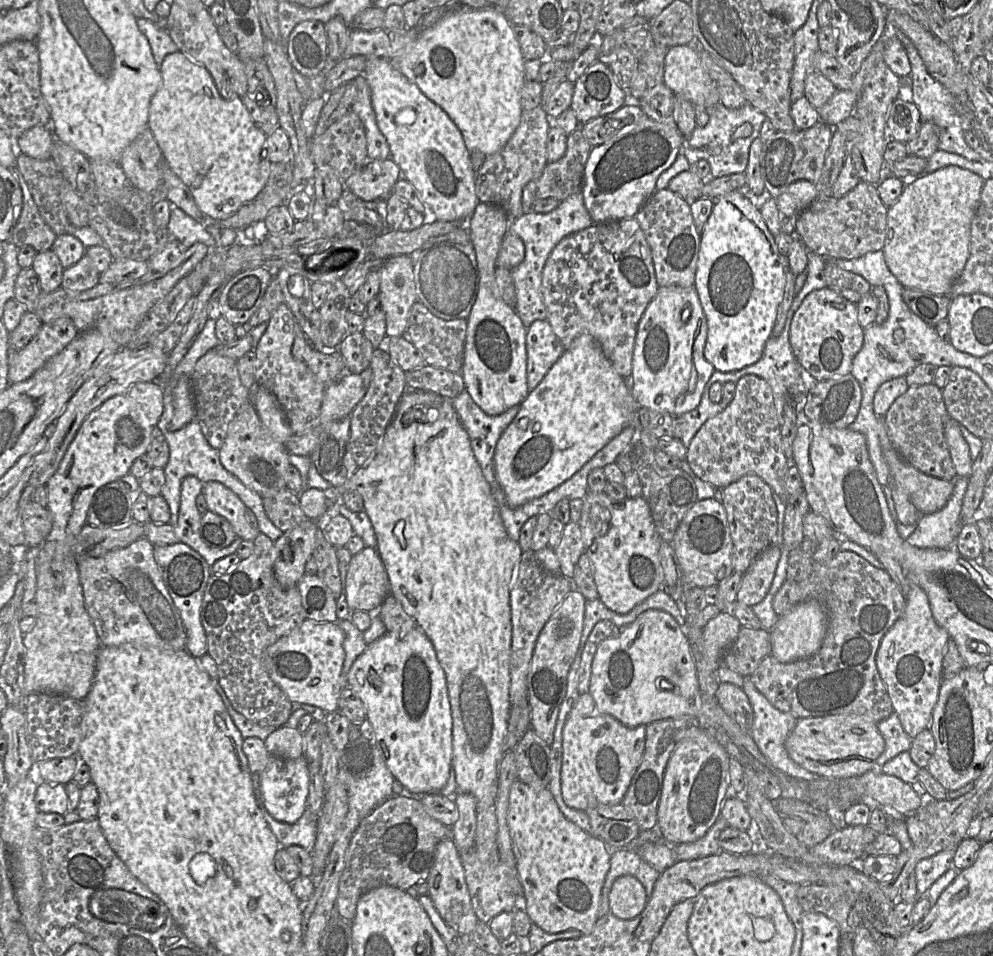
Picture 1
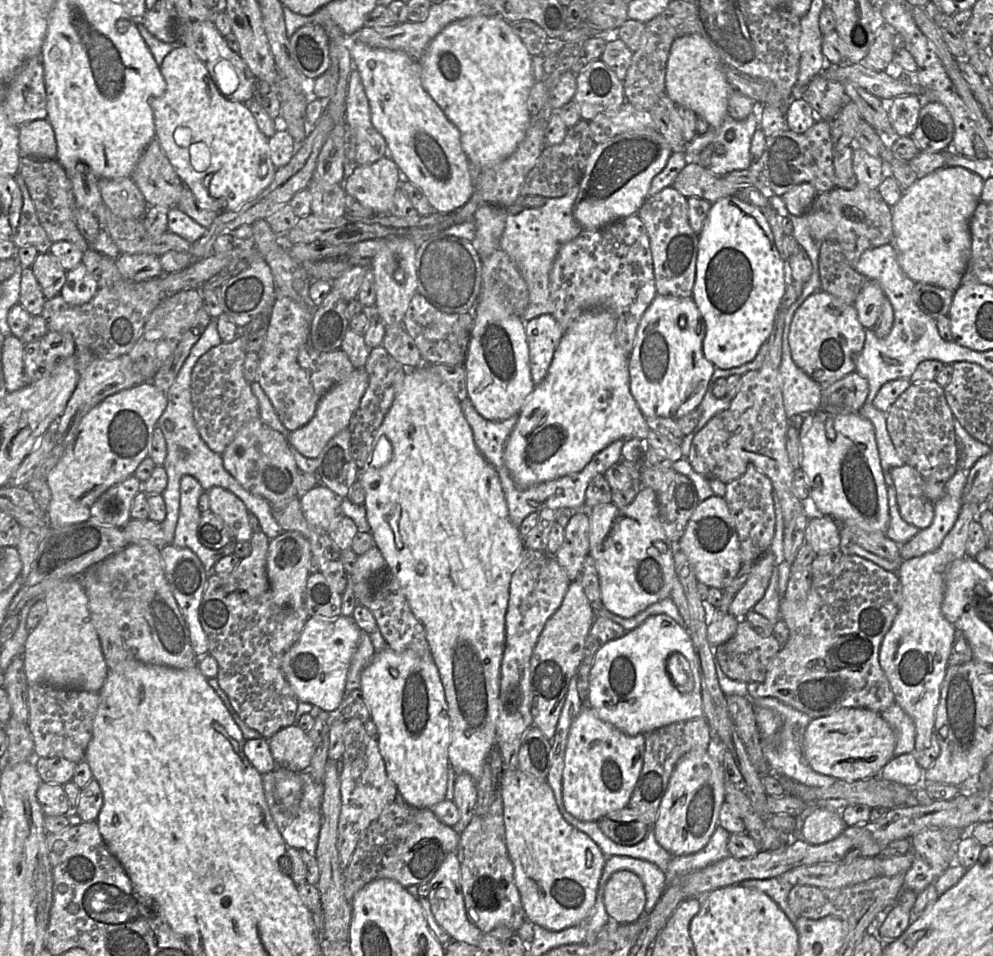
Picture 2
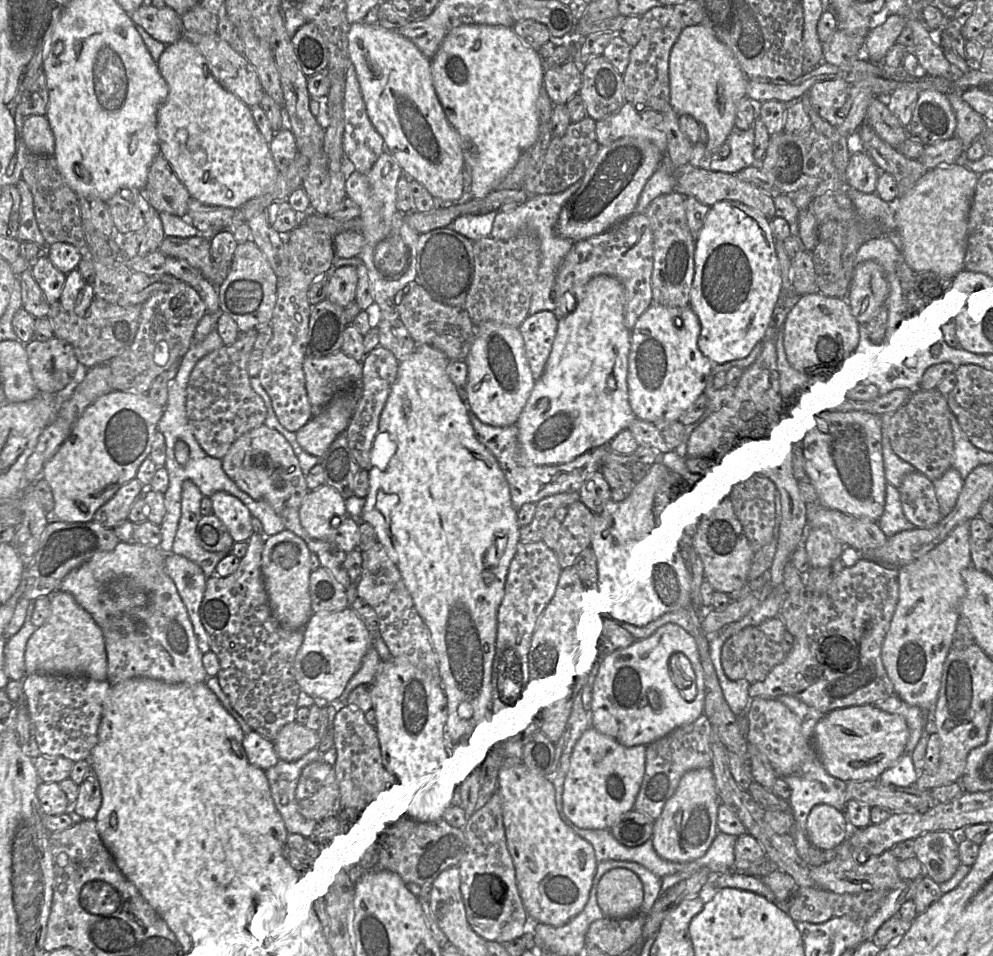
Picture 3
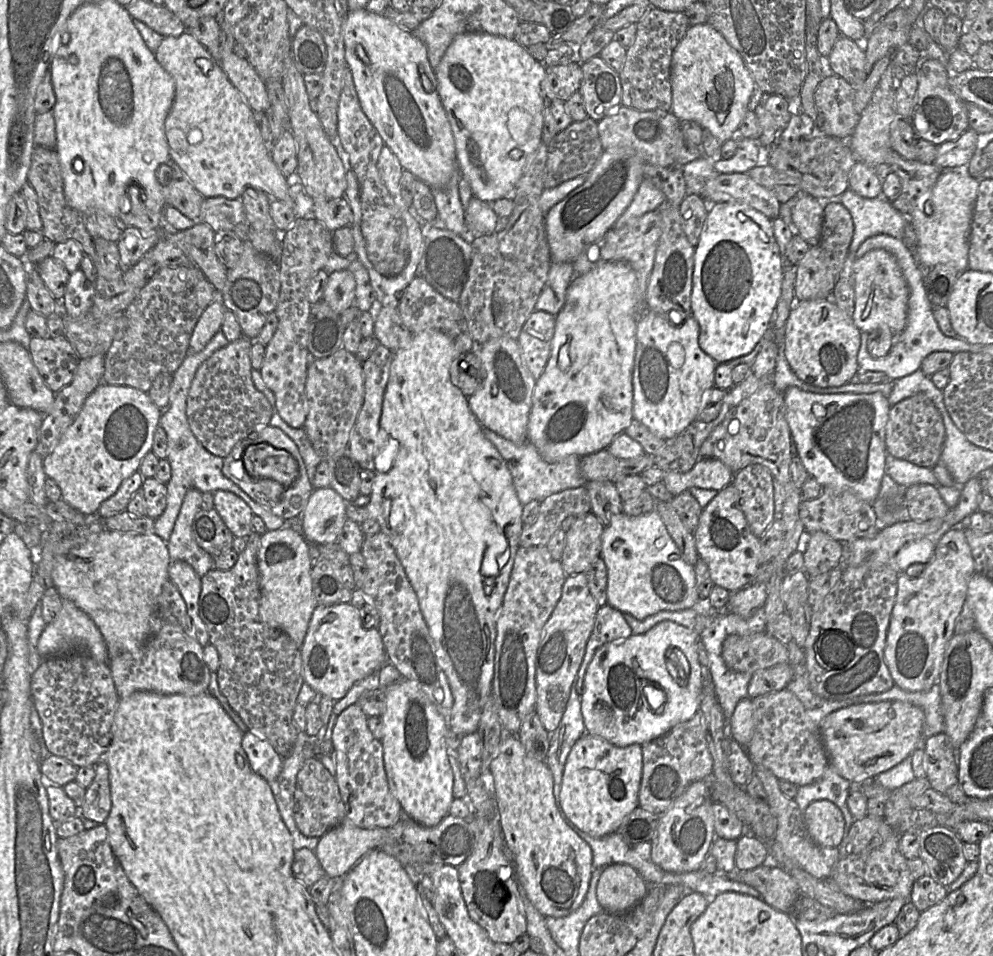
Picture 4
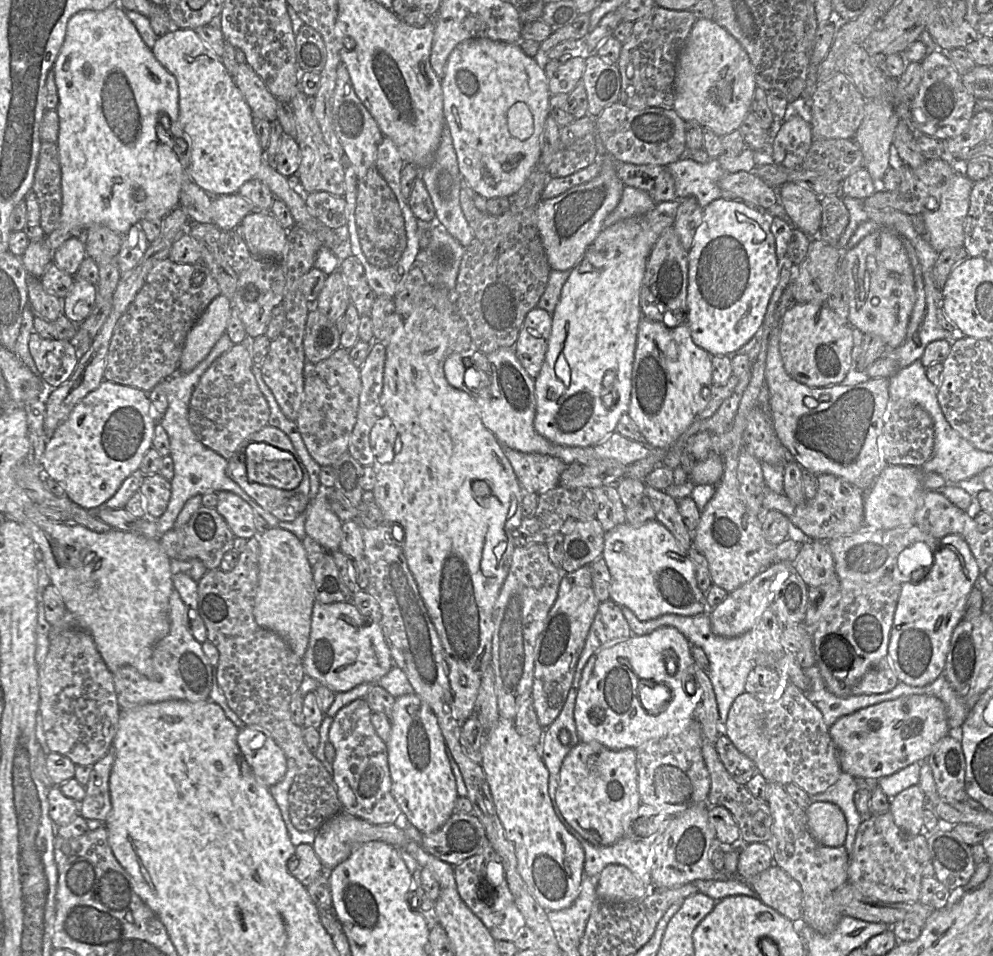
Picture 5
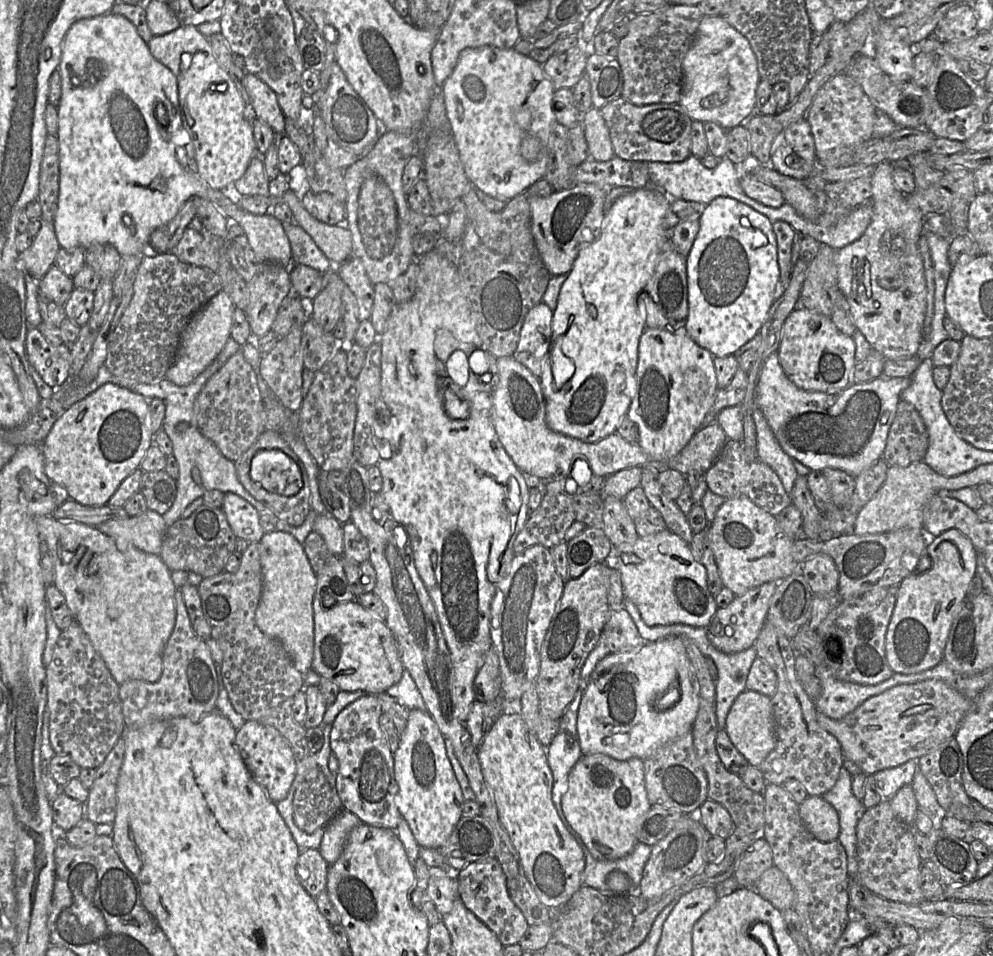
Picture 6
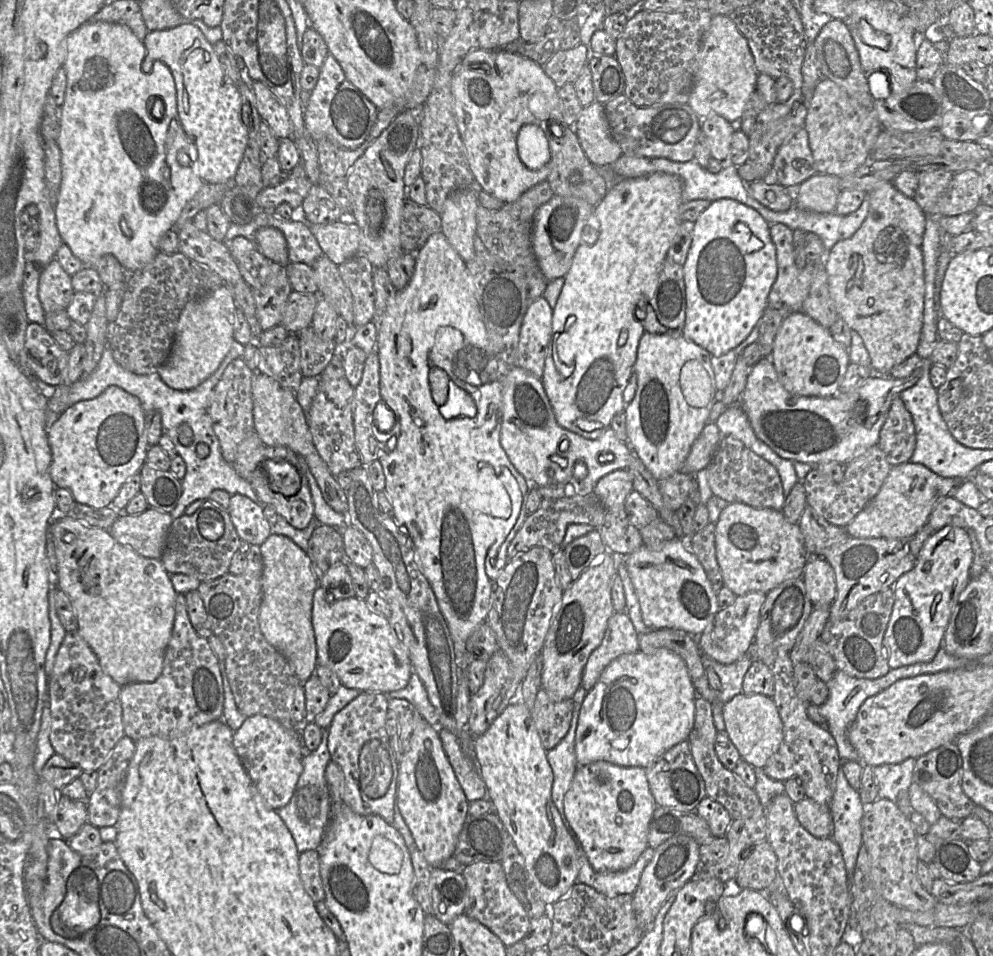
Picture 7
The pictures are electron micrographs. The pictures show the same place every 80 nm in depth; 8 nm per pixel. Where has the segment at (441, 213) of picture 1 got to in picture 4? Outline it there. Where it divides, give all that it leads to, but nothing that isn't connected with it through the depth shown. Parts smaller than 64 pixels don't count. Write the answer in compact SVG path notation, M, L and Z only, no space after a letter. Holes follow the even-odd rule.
M366 8L358 10L349 10L344 25L344 42L345 59L348 67L352 71L353 80L355 83L355 88L358 94L361 107L366 116L373 124L373 126L377 129L377 131L383 138L385 145L387 145L397 156L403 168L405 170L410 171L417 179L426 183L431 189L445 188L448 185L454 171L458 169L455 150L455 140L450 123L447 118L446 111L440 99L437 77L435 75L434 69L430 65L426 45L412 32L406 31L401 27L397 26L395 23L386 18L383 14L372 13L368 11Z

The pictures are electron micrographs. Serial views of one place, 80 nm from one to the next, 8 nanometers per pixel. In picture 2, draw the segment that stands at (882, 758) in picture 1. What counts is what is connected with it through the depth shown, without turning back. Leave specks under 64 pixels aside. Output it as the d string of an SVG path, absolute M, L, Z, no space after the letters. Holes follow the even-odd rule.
M896 702L881 714L896 733L894 757L913 753L916 741L916 727L913 719Z

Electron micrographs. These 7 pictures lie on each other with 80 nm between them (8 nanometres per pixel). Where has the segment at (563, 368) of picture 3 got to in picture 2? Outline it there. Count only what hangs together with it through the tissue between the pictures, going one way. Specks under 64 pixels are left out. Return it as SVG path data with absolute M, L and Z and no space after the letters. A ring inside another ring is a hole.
M596 308L581 313L564 332L546 377L520 410L505 446L505 465L519 486L529 487L579 472L596 453L616 440L638 438L645 443L650 429L630 392L628 356L617 343L615 329L614 314Z

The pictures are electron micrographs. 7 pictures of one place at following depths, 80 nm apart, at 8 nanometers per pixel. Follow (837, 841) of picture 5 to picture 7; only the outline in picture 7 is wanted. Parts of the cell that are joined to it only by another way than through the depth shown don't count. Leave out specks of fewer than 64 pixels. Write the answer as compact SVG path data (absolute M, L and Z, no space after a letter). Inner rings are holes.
M805 798L794 803L794 811L800 824L814 837L825 839L832 836L834 822L829 805Z

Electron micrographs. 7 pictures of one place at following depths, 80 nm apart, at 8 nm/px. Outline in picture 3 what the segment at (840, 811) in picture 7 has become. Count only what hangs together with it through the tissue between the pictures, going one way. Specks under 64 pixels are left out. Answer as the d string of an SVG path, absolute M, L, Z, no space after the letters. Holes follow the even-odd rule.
M816 759L810 763L810 768L806 772L782 777L790 788L789 796L790 812L794 819L794 826L797 829L806 831L806 821L811 809L817 804L828 804L839 811L845 811L846 800L845 791L847 782L831 776L822 764Z

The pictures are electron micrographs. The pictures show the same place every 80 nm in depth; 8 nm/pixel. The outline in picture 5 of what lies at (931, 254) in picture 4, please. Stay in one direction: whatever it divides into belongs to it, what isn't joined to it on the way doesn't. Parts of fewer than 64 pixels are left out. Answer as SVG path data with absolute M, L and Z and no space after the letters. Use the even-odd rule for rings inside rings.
M964 174L955 175L935 211L915 214L922 215L929 242L938 253L964 247L964 227L974 183Z

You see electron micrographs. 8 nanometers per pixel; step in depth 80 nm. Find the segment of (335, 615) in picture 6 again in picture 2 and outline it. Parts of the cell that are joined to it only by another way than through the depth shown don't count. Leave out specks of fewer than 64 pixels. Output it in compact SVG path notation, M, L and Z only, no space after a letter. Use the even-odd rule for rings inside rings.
M309 616L298 641L285 653L282 669L299 702L335 712L344 699L352 657L358 646L360 627L352 616Z

